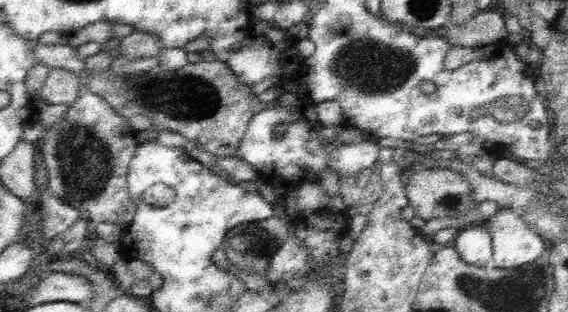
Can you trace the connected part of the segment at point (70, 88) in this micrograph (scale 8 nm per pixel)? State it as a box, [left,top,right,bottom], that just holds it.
[38,68,80,104]

